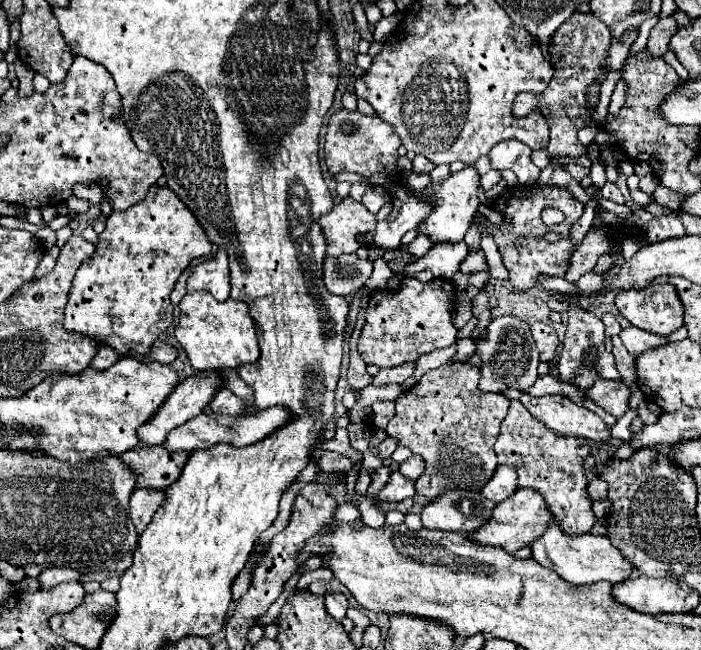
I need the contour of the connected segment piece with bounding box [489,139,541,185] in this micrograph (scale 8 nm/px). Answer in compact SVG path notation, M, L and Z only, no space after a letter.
M507 139L503 143L497 143L489 151L493 169L503 171L511 169L519 177L519 185L533 185L539 177L539 167L531 161L531 149L525 143L519 143L517 139Z

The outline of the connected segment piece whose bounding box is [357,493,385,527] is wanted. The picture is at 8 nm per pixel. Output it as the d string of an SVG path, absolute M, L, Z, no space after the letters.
M357 493L357 503L359 503L359 507L361 507L361 515L363 515L365 525L369 525L369 527L381 527L381 525L385 523L385 513L377 511L377 509L373 507L373 501L371 501L367 495L361 497L361 495Z

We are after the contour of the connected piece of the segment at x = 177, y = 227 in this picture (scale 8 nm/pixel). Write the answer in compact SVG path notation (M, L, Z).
M153 185L147 197L125 211L113 211L107 217L107 225L99 235L95 253L81 263L69 291L69 301L65 307L65 327L87 337L95 337L103 345L115 347L119 355L129 349L137 353L147 353L153 341L173 323L173 307L169 295L175 281L183 269L197 257L211 253L211 241L205 229L199 225L195 215L187 209L183 201L169 187Z

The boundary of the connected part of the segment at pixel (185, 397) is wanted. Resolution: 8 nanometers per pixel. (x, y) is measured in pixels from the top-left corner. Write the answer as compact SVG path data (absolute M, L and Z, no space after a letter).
M205 371L205 373L191 375L191 377L187 377L185 381L181 381L181 383L175 387L175 391L165 399L165 403L157 409L157 413L153 415L153 419L149 419L147 423L143 423L143 425L139 427L137 437L139 437L139 443L141 443L141 445L149 445L149 447L151 447L151 445L163 443L165 437L167 437L167 433L169 433L171 429L175 429L175 427L183 425L185 421L197 417L197 415L211 403L211 395L215 395L215 391L217 391L219 387L223 387L223 383L221 383L221 379L217 377L215 371Z

